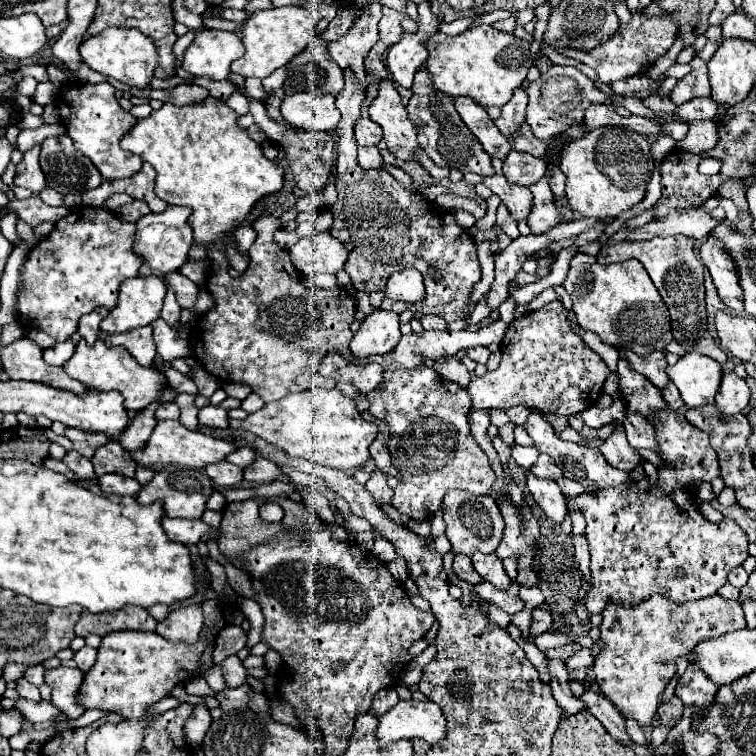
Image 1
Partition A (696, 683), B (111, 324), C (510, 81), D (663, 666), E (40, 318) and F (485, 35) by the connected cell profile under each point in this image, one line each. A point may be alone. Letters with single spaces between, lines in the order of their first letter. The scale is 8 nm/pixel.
A
B
C F
D
E

